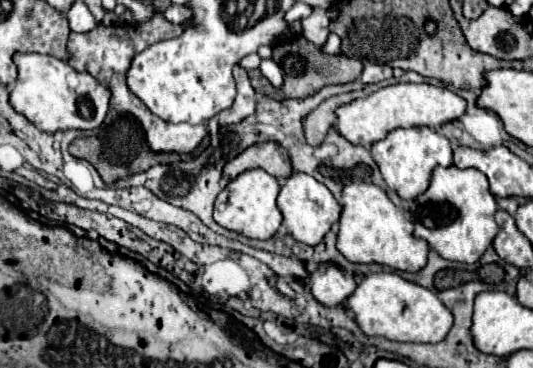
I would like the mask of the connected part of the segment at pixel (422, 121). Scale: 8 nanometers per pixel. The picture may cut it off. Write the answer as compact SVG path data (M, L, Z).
M396 83L384 87L364 99L338 107L336 129L354 145L372 145L384 139L392 129L398 127L438 127L462 117L466 111L466 99L444 87L428 83Z

